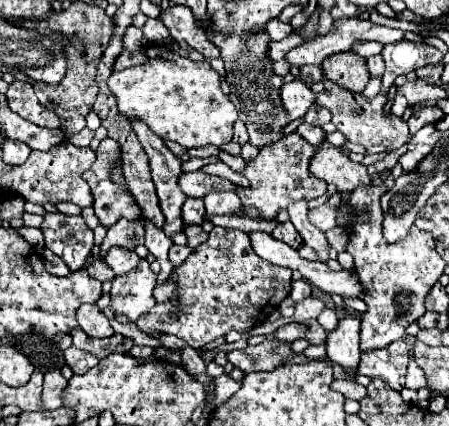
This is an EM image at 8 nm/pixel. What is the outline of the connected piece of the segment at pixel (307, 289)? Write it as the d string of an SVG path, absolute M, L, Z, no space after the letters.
M297 279L297 281L293 281L293 291L291 291L289 297L291 297L293 301L303 301L303 299L311 297L311 293L313 293L313 287L309 285L309 281Z

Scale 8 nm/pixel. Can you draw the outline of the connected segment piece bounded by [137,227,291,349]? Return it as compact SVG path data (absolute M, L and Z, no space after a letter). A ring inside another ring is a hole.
M213 227L209 239L179 267L173 267L169 279L177 285L173 299L157 303L155 309L139 317L137 327L149 337L177 335L193 349L205 347L231 329L245 333L251 327L261 325L291 291L291 269L255 257L247 233L223 227ZM171 311L179 311L179 315L171 317Z

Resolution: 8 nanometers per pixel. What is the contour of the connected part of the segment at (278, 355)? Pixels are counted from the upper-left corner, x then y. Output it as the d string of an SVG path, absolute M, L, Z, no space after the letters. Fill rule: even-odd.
M269 335L261 345L227 353L227 361L233 363L233 367L241 369L245 375L253 371L273 371L287 357L293 357L291 345L279 343L273 335Z

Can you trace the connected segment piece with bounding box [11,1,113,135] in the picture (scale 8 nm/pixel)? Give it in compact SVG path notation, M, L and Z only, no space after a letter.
M75 1L67 9L63 9L59 13L51 13L45 19L17 19L11 23L21 27L21 29L37 31L37 33L47 35L47 37L59 33L61 37L69 39L69 43L63 45L65 55L67 55L67 73L65 73L63 81L57 85L33 83L33 89L35 89L35 95L41 101L41 105L45 105L49 109L55 109L55 107L65 109L59 113L63 113L61 115L61 129L67 135L79 133L85 127L85 117L93 109L95 97L99 93L99 85L97 85L95 77L97 77L97 65L101 61L101 55L107 49L107 41L111 39L111 33L113 33L111 17L107 17L99 5L87 5L87 3Z

